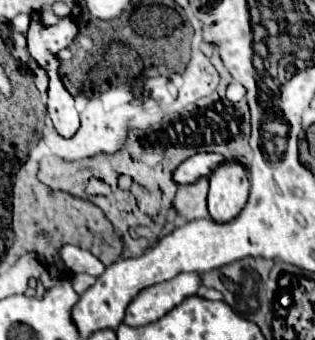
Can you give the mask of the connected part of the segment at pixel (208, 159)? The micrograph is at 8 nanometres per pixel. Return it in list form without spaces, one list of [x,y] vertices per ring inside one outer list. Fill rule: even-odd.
[[[199,152],[195,156],[191,156],[189,160],[185,160],[177,172],[173,174],[173,178],[177,180],[177,184],[193,184],[201,178],[207,178],[209,172],[213,172],[215,168],[219,168],[225,162],[239,162],[243,166],[247,166],[247,160],[243,156],[239,158],[227,158],[223,154],[209,154],[209,152]]]

